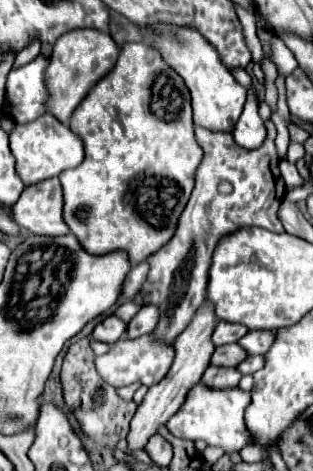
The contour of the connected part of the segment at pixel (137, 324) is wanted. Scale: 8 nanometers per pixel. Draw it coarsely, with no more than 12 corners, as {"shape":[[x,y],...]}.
{"shape":[[142,307],[126,327],[126,339],[146,335],[158,323],[158,309]]}

